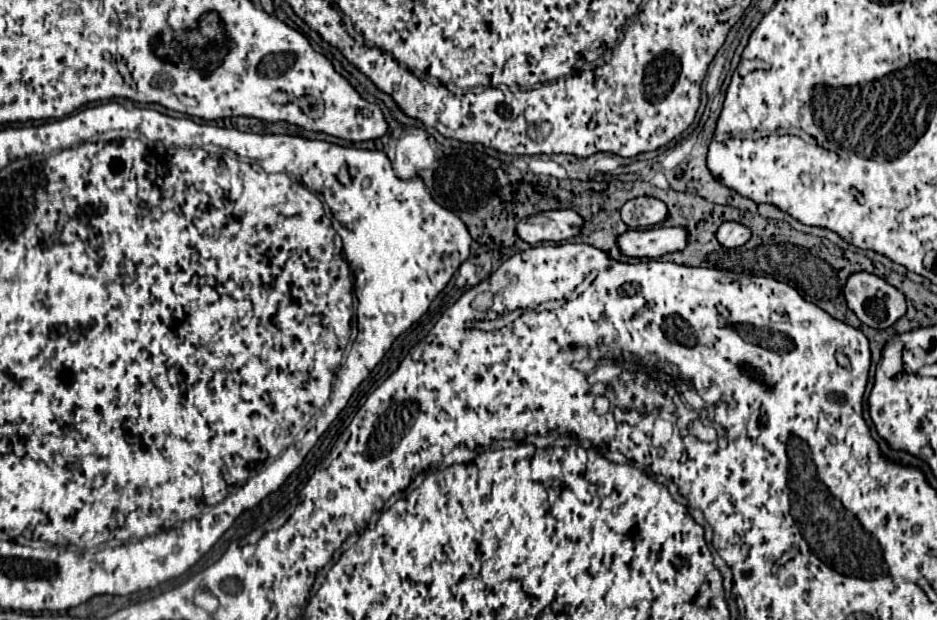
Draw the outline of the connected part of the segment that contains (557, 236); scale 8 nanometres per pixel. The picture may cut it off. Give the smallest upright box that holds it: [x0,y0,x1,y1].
[516,209,586,243]

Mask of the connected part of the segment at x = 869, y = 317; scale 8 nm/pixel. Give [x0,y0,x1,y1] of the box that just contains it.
[844,271,906,329]

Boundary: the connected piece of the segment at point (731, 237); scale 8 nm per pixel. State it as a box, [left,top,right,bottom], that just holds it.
[716,221,750,247]

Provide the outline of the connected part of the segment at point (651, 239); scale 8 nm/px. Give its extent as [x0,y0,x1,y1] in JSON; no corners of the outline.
[618,227,688,259]

